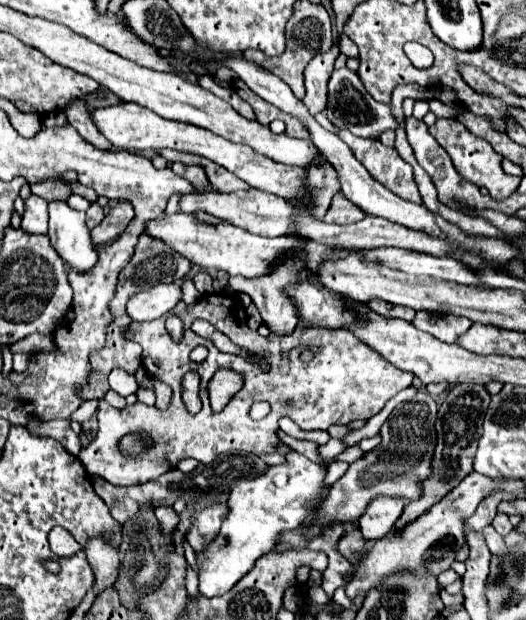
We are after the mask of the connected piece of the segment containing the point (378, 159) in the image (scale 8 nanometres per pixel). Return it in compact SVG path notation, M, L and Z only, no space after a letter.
M339 130L337 134L377 182L381 182L401 198L407 198L409 202L421 202L417 184L413 180L413 170L397 154L395 148L383 146L381 140L355 138L349 130Z

